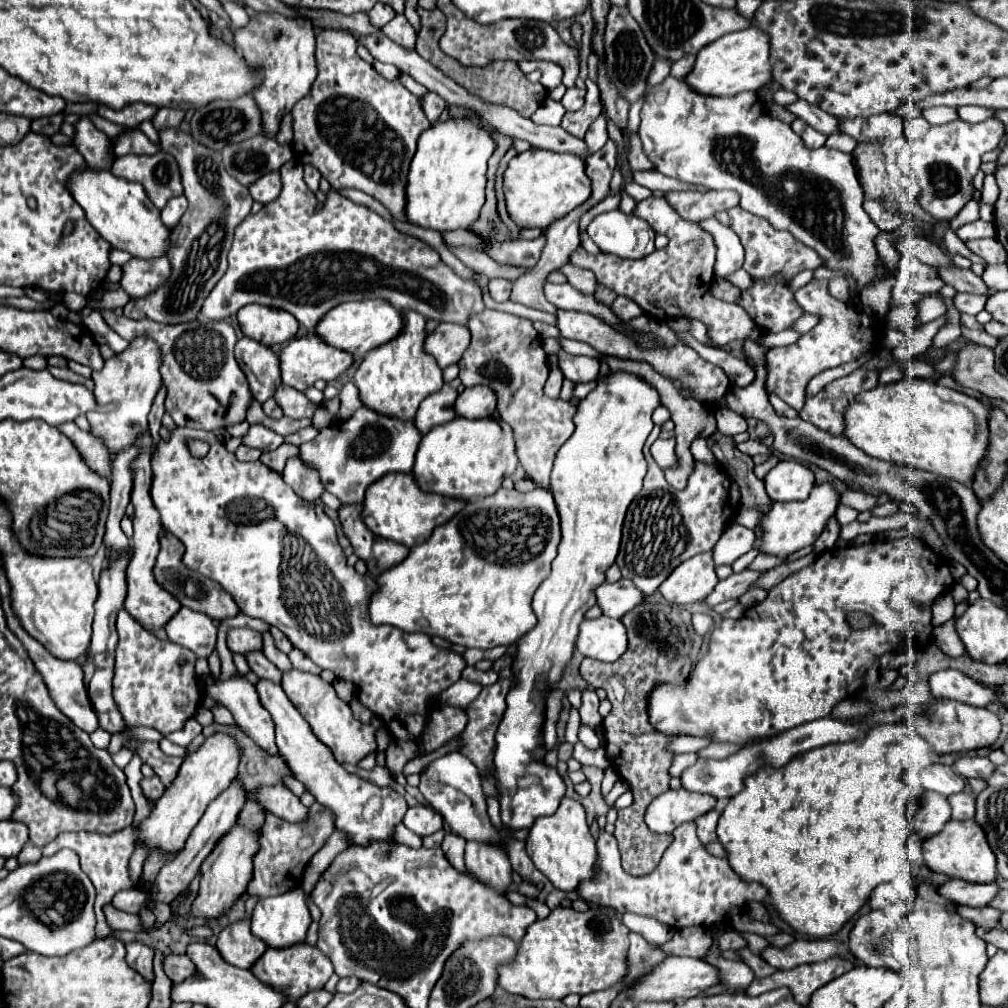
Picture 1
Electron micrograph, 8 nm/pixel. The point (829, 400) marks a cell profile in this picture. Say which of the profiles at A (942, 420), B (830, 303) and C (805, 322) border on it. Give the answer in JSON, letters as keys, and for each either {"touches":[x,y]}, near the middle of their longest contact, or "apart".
{"A":{"touches":[847,405]},"B":{"touches":[802,403]},"C":"apart"}

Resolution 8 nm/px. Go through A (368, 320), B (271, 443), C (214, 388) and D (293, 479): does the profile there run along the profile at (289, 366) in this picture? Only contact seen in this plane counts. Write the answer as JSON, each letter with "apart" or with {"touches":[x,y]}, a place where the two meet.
{"A":{"touches":[334,345]},"B":"apart","C":"apart","D":"apart"}

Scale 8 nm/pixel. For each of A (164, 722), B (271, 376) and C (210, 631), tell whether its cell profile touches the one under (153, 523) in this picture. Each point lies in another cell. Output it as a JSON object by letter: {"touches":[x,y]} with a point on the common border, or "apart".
{"A":{"touches":[136,620]},"B":"apart","C":{"touches":[171,617]}}

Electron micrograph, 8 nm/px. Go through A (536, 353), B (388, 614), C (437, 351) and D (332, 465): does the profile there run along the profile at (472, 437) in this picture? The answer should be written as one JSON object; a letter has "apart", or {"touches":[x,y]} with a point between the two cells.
{"A":{"touches":[514,438]},"B":{"touches":[484,496]},"C":"apart","D":{"touches":[415,453]}}

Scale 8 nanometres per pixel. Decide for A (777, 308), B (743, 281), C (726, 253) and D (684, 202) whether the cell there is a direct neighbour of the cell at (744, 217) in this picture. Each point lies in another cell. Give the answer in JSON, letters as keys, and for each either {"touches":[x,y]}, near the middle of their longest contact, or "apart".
{"A":{"touches":[773,275]},"B":{"touches":[747,272]},"C":{"touches":[736,235]},"D":{"touches":[725,211]}}

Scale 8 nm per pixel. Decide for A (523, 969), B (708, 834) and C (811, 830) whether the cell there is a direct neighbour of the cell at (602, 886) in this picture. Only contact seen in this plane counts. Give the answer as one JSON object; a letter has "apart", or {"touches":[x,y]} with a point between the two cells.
{"A":{"touches":[607,906]},"B":{"touches":[697,835]},"C":{"touches":[745,881]}}

